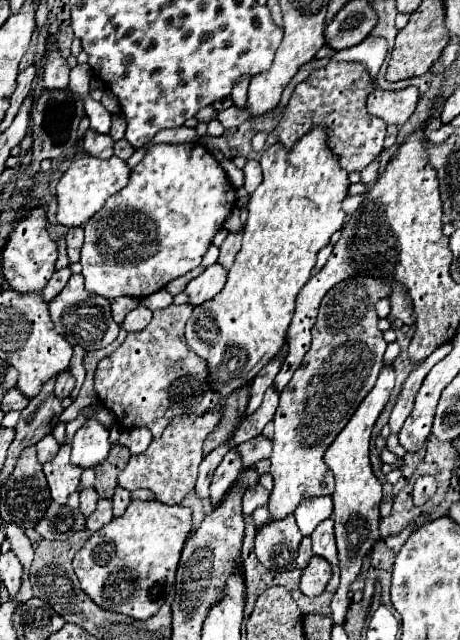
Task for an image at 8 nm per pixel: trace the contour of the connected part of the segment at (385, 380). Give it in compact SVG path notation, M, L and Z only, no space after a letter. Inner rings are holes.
M385 363L381 367L381 375L377 377L377 383L373 391L363 399L361 407L353 413L345 429L337 435L337 439L329 445L325 451L325 463L335 475L335 493L333 493L333 521L335 521L335 537L337 537L337 549L339 549L340 583L330 603L332 620L334 624L345 621L345 613L350 605L348 592L350 585L357 578L359 569L362 568L365 553L375 545L379 539L379 503L381 503L381 483L371 471L369 463L369 439L371 429L383 411L385 403L389 401L391 389L395 385L395 369L393 365Z

